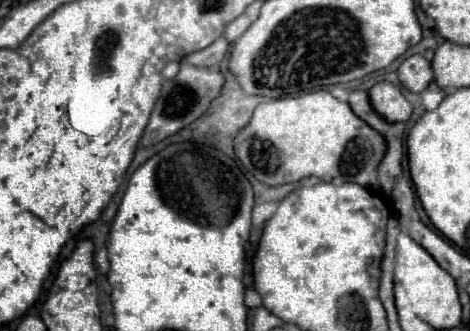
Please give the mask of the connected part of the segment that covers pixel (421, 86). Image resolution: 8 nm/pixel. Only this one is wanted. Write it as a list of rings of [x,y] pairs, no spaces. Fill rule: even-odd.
[[[413,54],[407,60],[403,60],[397,74],[399,74],[401,84],[415,94],[421,94],[433,80],[431,64],[421,54]]]

